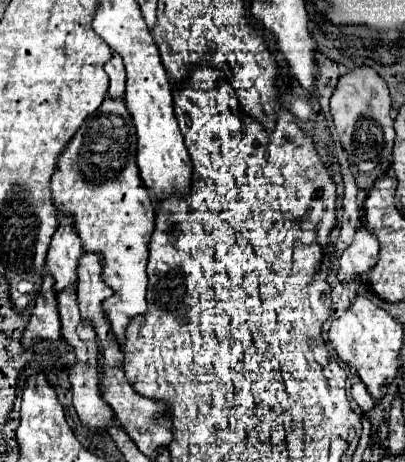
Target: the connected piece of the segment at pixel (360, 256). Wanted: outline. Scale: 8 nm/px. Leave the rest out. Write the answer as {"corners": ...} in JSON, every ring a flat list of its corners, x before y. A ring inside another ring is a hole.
{"corners":[[366,226,356,228,352,242,346,246,346,250,340,254,340,268,338,268,338,280,350,280,352,276,366,274,378,258,378,240,376,234,370,232]]}

